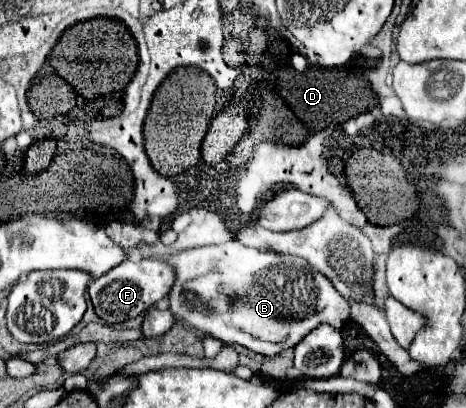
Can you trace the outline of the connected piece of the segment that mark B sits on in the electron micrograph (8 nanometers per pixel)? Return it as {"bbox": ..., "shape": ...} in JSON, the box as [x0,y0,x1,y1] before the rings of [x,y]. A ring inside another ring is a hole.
{"bbox":[164,241,350,357],"shape":[[[232,241],[186,249],[164,261],[176,273],[170,291],[174,315],[222,343],[238,343],[266,357],[292,349],[320,323],[342,329],[350,319],[348,303],[332,283],[294,255],[258,251]],[[262,267],[264,271],[258,271]]]}

